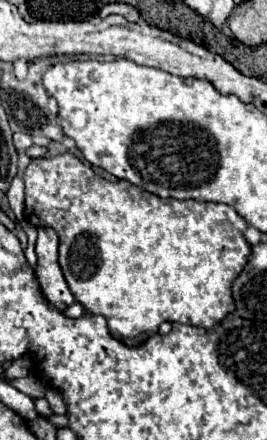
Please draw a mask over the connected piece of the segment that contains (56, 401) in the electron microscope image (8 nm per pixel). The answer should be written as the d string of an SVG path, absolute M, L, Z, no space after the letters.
M48 388L48 392L46 392L46 400L48 400L48 404L50 404L50 410L52 410L54 414L64 414L64 412L66 412L64 400L62 400L60 392L56 392L54 388Z

